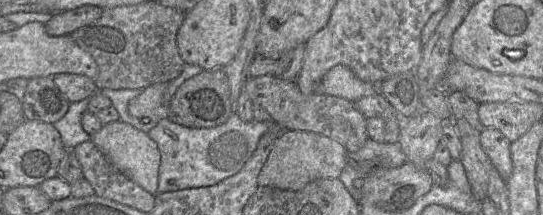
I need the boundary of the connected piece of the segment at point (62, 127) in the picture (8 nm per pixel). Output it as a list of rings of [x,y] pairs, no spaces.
[[[89,98],[72,102],[67,113],[53,125],[60,133],[65,149],[72,150],[75,146],[91,140],[91,137],[84,131],[81,120],[86,112]]]

